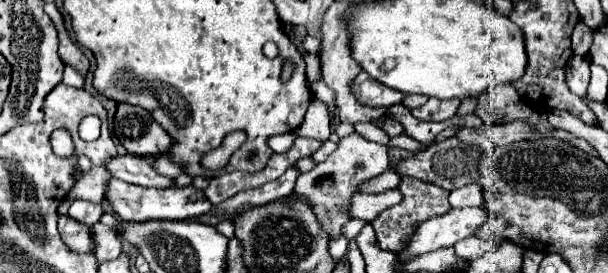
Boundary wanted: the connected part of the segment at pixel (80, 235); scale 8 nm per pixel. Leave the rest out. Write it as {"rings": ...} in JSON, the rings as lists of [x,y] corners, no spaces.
{"rings":[[[60,217],[58,229],[62,241],[68,245],[68,249],[72,249],[72,253],[86,253],[86,255],[96,253],[96,243],[92,239],[90,225],[80,225],[80,221],[72,221],[72,217]]]}

